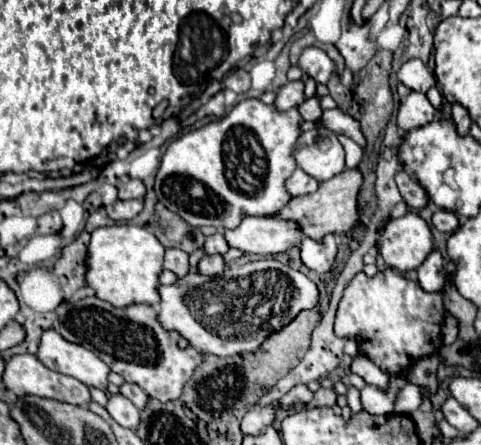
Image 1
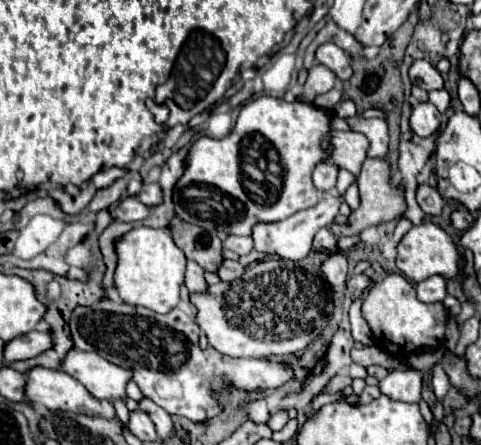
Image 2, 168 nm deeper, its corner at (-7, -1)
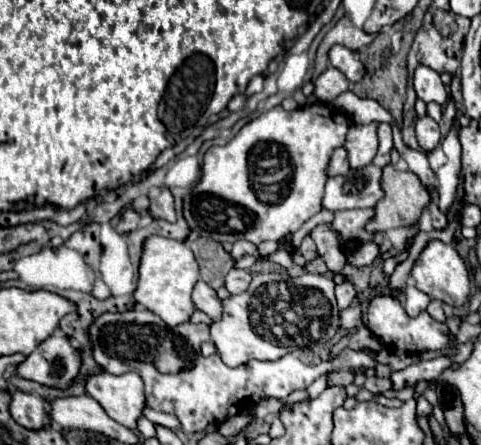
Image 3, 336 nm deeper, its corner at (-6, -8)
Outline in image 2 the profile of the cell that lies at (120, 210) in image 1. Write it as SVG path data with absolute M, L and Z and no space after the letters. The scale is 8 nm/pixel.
M125 197L113 211L113 217L119 221L143 221L149 215L149 207L143 205L137 197Z

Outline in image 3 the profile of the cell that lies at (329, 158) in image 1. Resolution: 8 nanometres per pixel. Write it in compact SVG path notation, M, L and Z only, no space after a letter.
M352 124L344 148L348 152L350 168L364 168L372 162L378 150L378 136L376 136L378 124Z

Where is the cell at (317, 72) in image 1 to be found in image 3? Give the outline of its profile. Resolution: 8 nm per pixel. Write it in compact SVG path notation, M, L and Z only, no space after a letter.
M336 44L334 48L330 48L328 52L328 60L334 68L338 68L350 82L360 82L364 76L364 66L358 60L358 54Z

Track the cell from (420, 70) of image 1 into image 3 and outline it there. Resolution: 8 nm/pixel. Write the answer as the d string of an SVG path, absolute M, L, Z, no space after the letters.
M420 64L414 72L414 90L416 90L418 98L424 102L444 104L448 100L448 90L442 84L440 74L424 64Z

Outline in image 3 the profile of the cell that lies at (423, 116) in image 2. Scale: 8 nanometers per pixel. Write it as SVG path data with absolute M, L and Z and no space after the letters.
M428 114L418 118L418 122L416 122L416 138L418 138L418 144L420 144L420 148L424 152L432 152L434 148L440 146L440 128Z

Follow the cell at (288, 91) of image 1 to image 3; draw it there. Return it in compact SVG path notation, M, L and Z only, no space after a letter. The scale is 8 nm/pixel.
M328 66L326 72L322 72L316 80L314 80L314 96L320 102L332 102L338 94L346 92L350 88L350 82L344 78L344 74L340 70L336 70L334 66Z

